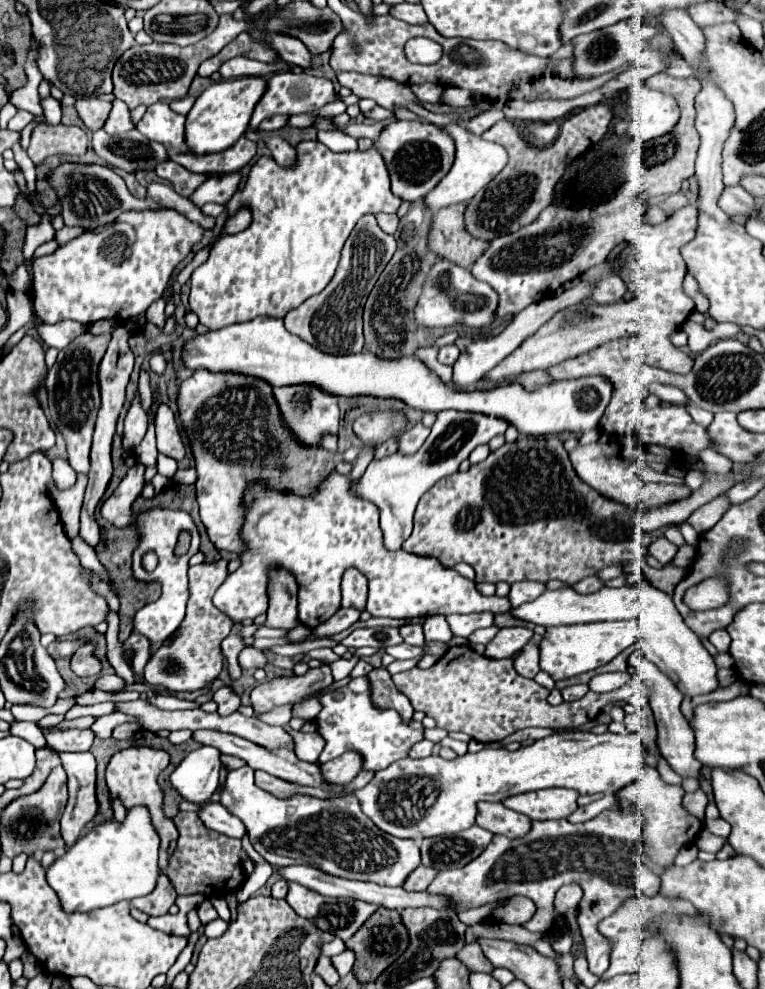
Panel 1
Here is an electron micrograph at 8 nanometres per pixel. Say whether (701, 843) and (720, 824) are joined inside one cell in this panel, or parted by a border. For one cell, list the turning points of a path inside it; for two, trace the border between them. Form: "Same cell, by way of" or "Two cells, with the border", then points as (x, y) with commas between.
Two cells, with the border (703, 828), (706, 828), (708, 831), (710, 831), (710, 833), (719, 835), (720, 837), (727, 838)

